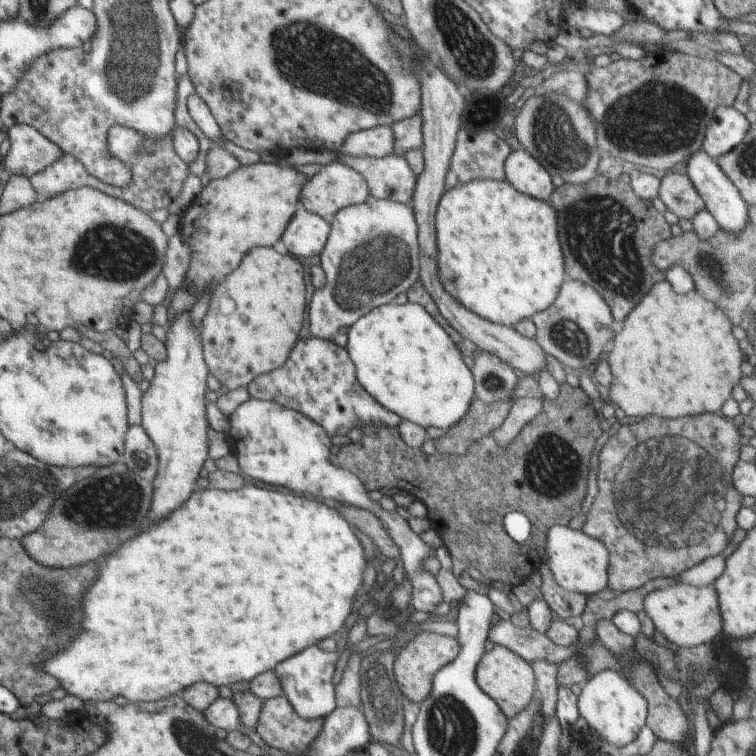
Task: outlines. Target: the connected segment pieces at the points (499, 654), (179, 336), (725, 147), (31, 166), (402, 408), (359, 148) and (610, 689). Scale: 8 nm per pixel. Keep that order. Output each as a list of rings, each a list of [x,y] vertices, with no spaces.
[[[490,645],[486,650],[477,665],[475,680],[478,687],[500,706],[508,720],[518,716],[536,696],[533,664],[501,645]]]
[[[190,311],[184,313],[178,318],[167,332],[166,346],[167,358],[164,362],[158,362],[154,370],[154,378],[149,382],[149,388],[143,394],[141,401],[141,426],[150,436],[152,443],[157,451],[159,459],[159,468],[154,480],[151,481],[154,487],[152,494],[152,504],[150,504],[150,514],[146,516],[150,522],[152,518],[162,520],[168,518],[168,512],[174,512],[178,506],[182,506],[186,500],[197,489],[196,482],[200,478],[200,471],[208,454],[208,428],[209,423],[205,414],[207,385],[206,378],[209,369],[203,358],[203,345],[201,340],[201,326],[198,329],[190,326]]]
[[[719,107],[706,130],[702,150],[717,160],[738,146],[750,128],[746,116],[738,110],[733,107]]]
[[[16,123],[10,127],[8,133],[11,148],[2,160],[4,168],[14,175],[22,174],[29,180],[57,162],[64,154],[60,147],[52,144],[28,124]]]
[[[417,303],[381,305],[363,315],[348,330],[345,350],[352,360],[357,382],[383,408],[400,419],[418,424],[421,428],[451,429],[467,414],[475,396],[475,383],[471,370],[447,331],[447,326],[436,321]]]
[[[381,125],[372,129],[350,134],[343,143],[342,152],[346,155],[384,157],[396,153],[395,137],[391,126]]]
[[[604,669],[596,675],[592,675],[586,683],[582,684],[582,692],[577,697],[579,714],[586,722],[596,730],[608,744],[615,745],[616,747],[624,747],[636,741],[639,733],[645,728],[649,714],[649,705],[644,694],[634,687],[631,682],[624,675],[621,675],[614,669]]]

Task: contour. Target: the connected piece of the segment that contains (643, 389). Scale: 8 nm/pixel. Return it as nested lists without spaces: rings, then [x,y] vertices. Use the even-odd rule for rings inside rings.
[[[665,280],[659,281],[652,286],[652,289],[644,296],[644,299],[637,303],[637,306],[628,314],[628,317],[617,326],[615,338],[611,347],[607,349],[605,357],[608,360],[611,372],[613,373],[613,382],[610,389],[604,397],[609,396],[628,417],[656,416],[661,418],[676,419],[687,415],[700,415],[704,413],[719,414],[724,403],[732,398],[732,390],[738,385],[742,376],[742,360],[744,353],[740,349],[739,342],[732,334],[733,323],[730,318],[714,302],[707,300],[697,291],[688,292],[687,294],[677,294]]]

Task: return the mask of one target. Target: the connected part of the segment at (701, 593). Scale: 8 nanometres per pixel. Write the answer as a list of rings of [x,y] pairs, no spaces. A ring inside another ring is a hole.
[[[683,583],[672,584],[648,594],[643,606],[655,629],[669,644],[678,648],[696,650],[701,645],[712,644],[722,631],[717,593],[712,585],[694,587]]]

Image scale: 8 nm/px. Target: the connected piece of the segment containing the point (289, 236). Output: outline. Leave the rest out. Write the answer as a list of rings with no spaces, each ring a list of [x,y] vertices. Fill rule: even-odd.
[[[299,204],[290,223],[285,227],[281,239],[290,255],[305,262],[310,260],[312,256],[320,255],[322,253],[322,250],[328,241],[330,230],[331,224],[328,223],[326,219],[321,218],[315,213],[310,213]]]

